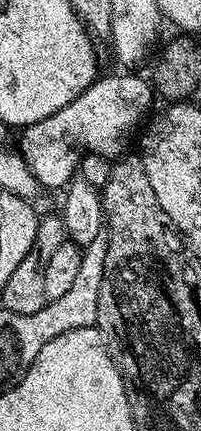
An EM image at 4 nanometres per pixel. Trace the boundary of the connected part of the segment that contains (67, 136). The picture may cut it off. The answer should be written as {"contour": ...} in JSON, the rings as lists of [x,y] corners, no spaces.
{"contour":[[[121,73],[125,75],[105,75],[102,74],[91,86],[86,88],[77,99],[65,107],[59,109],[54,115],[31,124],[20,132],[21,147],[19,154],[28,165],[32,178],[37,179],[45,187],[64,188],[65,184],[75,175],[75,164],[79,155],[76,154],[77,146],[86,152],[110,153],[109,151],[121,151],[125,147],[125,138],[129,135],[129,130],[140,121],[145,115],[145,110],[152,105],[155,100],[155,92],[148,78],[140,79],[137,73]]]}

